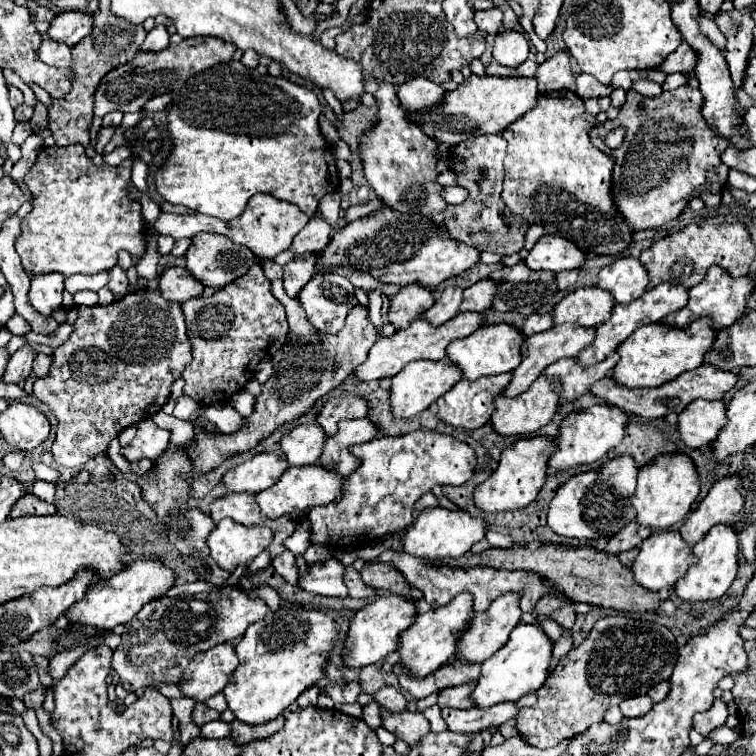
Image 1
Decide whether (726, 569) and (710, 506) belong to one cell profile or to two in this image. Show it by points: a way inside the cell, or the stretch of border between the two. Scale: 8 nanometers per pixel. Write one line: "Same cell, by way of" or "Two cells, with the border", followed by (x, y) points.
Two cells, with the border (692, 548), (697, 543), (699, 543), (699, 541), (702, 541), (705, 538), (705, 535), (707, 535), (707, 533), (717, 525), (730, 525), (737, 527)

